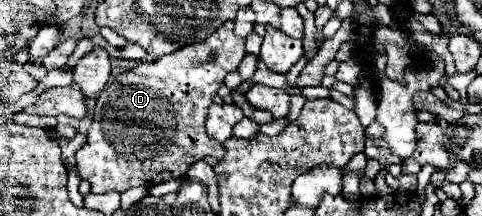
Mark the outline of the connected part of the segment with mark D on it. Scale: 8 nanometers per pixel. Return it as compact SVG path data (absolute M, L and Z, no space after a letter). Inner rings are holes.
M227 21L205 41L191 43L189 47L181 47L181 51L173 51L155 61L141 61L131 71L115 77L115 81L97 97L87 141L77 149L77 171L81 179L91 183L91 193L123 193L125 189L137 185L151 187L155 183L185 177L187 169L207 155L213 155L217 161L223 159L225 147L207 137L205 117L225 75L235 71L243 57L245 41L233 33L233 21Z

